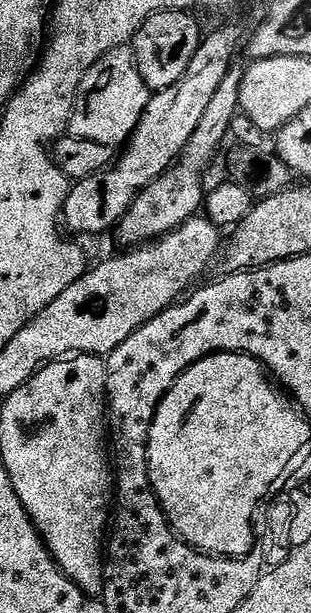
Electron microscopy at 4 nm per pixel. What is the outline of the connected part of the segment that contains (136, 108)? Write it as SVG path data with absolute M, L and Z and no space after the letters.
M132 46L111 49L89 70L87 77L83 77L68 134L83 141L95 141L104 147L128 144L150 98L150 89L139 73Z

